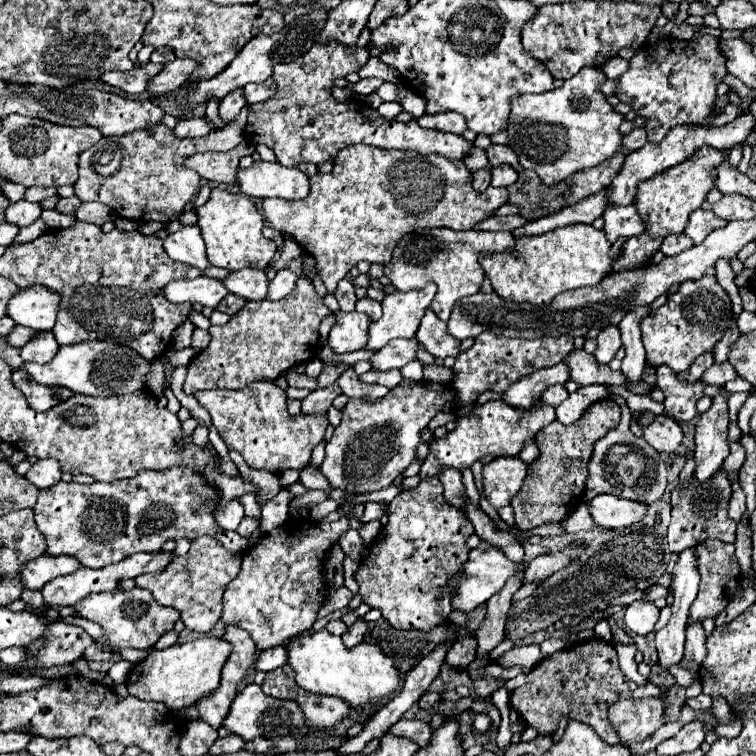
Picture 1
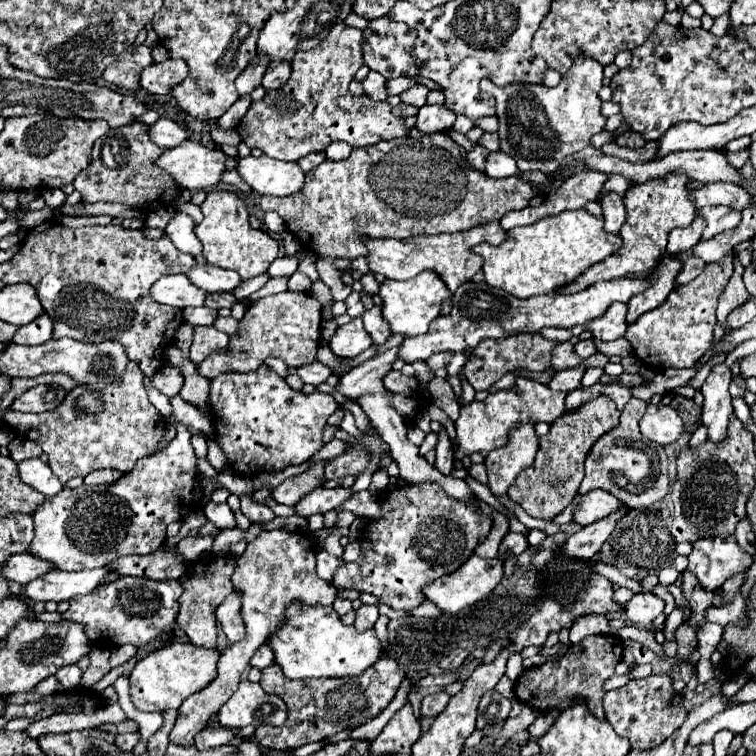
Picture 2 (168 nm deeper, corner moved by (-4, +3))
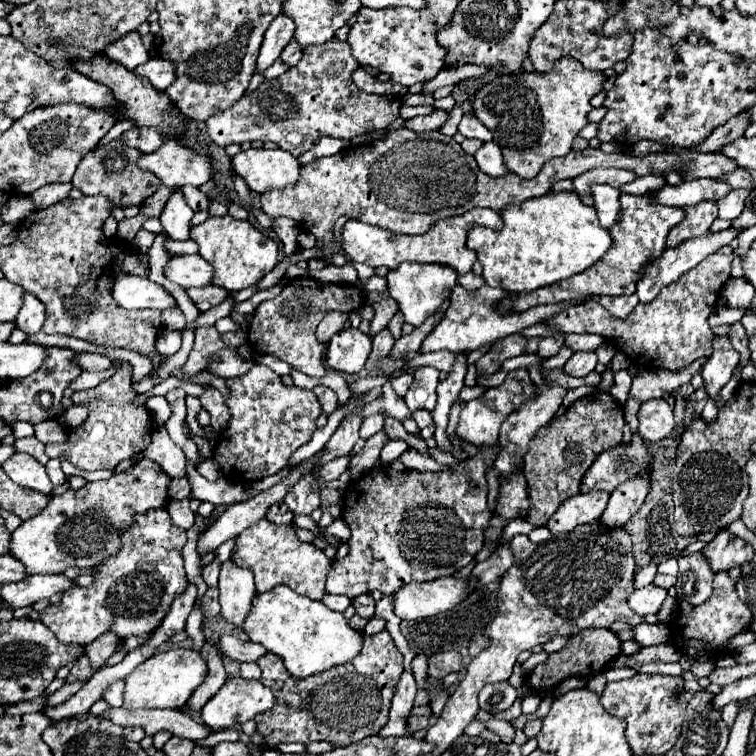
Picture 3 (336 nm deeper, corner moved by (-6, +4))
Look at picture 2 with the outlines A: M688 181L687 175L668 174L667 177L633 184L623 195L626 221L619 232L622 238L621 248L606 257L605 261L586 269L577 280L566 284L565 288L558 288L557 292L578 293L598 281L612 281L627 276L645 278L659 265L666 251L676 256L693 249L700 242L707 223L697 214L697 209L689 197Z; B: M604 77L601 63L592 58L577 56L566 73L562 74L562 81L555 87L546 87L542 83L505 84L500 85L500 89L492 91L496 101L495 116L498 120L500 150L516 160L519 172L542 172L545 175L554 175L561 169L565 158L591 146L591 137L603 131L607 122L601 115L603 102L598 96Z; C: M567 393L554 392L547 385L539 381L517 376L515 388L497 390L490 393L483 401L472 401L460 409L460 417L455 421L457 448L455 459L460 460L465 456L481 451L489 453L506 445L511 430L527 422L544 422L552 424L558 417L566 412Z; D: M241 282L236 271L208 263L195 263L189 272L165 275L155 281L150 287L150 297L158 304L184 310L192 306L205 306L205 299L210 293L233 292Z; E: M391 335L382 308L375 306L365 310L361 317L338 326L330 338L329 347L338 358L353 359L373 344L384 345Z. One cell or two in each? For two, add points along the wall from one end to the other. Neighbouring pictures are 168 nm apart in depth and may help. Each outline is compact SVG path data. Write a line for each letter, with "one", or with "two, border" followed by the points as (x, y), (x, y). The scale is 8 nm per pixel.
A: two, border (697, 214), (689, 224), (686, 226), (676, 226), (668, 234), (666, 237), (667, 250)
B: one
C: one
D: two, border (182, 275), (196, 284), (209, 293)
E: two, border (361, 317), (362, 326), (373, 343)

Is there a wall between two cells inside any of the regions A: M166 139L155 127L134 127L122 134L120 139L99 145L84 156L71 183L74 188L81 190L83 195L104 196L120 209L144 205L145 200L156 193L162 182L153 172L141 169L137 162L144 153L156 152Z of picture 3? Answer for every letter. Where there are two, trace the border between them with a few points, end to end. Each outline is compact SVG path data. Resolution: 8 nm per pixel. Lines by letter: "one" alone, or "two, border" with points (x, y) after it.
A: two, border (118, 139), (131, 147), (144, 152)

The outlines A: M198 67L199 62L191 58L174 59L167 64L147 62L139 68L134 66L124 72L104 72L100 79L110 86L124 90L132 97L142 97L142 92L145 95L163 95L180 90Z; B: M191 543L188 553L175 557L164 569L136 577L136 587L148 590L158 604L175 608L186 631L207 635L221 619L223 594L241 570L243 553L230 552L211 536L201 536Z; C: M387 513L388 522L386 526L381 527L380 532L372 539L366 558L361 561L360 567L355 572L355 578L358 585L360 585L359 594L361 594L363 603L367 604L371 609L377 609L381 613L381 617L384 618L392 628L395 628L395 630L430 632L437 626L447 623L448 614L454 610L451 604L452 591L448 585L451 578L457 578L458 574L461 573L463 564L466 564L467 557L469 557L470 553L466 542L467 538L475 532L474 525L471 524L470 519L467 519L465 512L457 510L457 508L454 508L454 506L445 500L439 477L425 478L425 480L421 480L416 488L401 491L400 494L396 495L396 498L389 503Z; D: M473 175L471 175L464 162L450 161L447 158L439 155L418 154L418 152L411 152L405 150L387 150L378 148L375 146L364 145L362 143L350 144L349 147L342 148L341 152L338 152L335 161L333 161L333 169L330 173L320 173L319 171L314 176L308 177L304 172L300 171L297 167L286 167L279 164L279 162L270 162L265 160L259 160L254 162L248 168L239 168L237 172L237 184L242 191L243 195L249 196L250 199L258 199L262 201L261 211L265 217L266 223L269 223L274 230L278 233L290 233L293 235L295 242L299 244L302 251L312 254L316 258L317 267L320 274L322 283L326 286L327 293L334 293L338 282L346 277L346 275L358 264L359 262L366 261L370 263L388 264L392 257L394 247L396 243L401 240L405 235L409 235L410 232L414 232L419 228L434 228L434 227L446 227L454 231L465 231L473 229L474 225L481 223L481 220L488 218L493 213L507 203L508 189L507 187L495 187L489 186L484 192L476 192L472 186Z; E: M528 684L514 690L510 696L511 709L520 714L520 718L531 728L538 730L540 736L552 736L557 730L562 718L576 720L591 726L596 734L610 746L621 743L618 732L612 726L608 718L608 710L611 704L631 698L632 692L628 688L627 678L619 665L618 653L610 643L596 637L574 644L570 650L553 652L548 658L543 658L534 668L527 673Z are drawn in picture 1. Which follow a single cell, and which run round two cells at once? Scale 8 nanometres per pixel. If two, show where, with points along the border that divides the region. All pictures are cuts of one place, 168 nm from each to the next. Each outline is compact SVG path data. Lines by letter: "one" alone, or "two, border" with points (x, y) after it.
A: two, border (164, 64), (161, 70), (147, 82), (148, 93)
B: one
C: one
D: two, border (309, 177), (309, 192), (306, 197), (297, 200), (266, 197), (263, 200)
E: one

